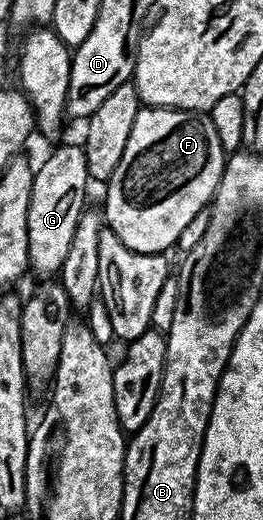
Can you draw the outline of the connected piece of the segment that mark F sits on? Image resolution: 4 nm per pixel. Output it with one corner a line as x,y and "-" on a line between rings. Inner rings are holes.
143,106
136,113
136,121
132,121
132,133
128,137
128,146
124,149
124,157
120,157
120,165
116,165
116,173
112,173
109,183
104,187
104,191
106,191
105,226
114,231
116,237
120,237
120,241
124,241
124,245
128,245
128,249
132,249
136,253
157,255
169,252
169,247
173,248
177,244
180,232
188,225
188,221
192,221
192,217
196,217
196,213
207,210
208,204
218,188
227,158
227,152
223,151
220,145
220,137
216,137
216,125
212,125
209,114
197,111
177,111
171,107

